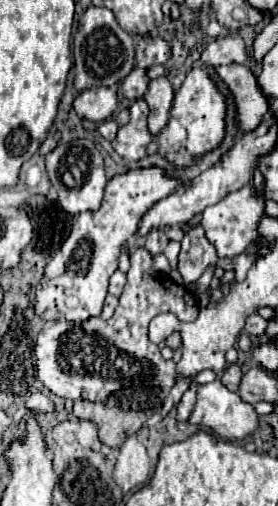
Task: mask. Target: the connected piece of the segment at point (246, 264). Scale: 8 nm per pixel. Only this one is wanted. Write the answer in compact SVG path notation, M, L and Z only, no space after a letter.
M242 254L242 256L236 256L236 258L224 258L224 260L218 260L218 266L222 266L224 270L234 270L236 274L236 282L242 282L246 278L246 272L250 270L250 266L256 262L256 256L248 256L248 254Z

